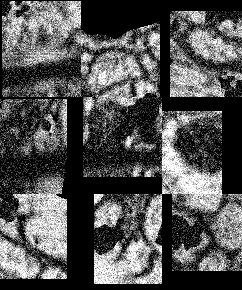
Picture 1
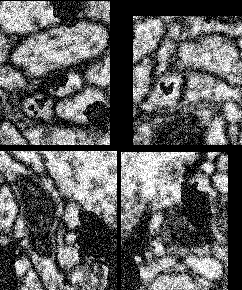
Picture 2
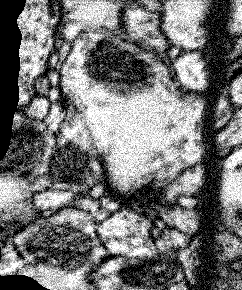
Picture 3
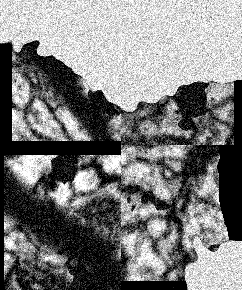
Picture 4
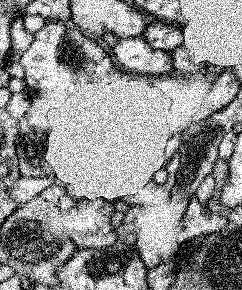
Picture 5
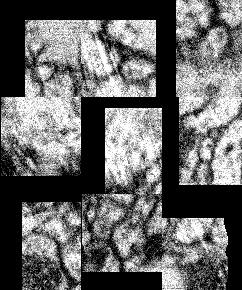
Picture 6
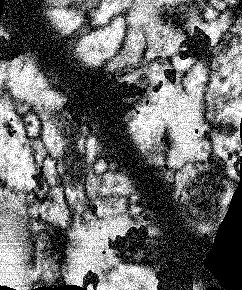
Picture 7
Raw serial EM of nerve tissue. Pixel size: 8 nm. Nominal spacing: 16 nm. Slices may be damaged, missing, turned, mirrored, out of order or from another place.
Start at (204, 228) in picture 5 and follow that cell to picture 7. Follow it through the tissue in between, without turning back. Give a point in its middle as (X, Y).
(55, 210)

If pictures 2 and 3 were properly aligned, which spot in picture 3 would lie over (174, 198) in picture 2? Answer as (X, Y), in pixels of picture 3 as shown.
(76, 140)

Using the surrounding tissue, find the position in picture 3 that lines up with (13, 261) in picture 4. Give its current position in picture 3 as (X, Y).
(179, 257)

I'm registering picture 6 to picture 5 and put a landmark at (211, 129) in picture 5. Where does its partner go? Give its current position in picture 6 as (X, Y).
(187, 132)

